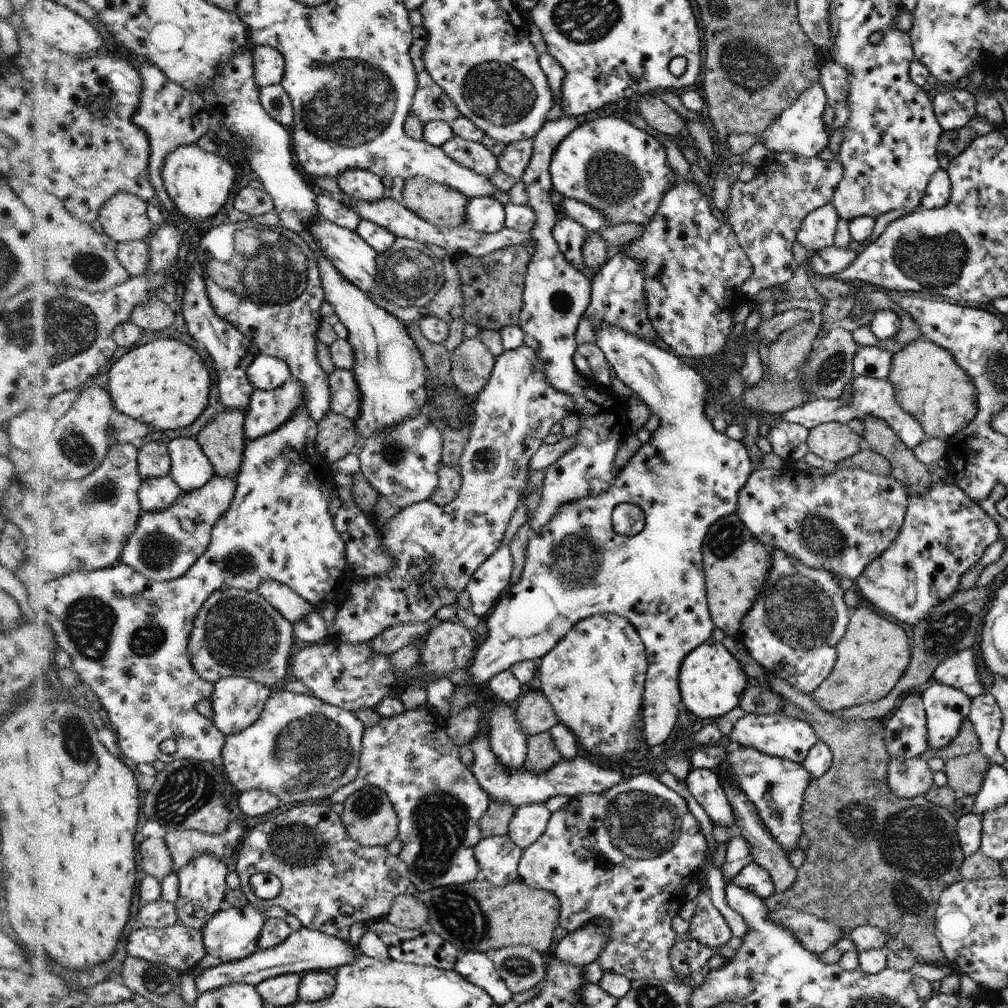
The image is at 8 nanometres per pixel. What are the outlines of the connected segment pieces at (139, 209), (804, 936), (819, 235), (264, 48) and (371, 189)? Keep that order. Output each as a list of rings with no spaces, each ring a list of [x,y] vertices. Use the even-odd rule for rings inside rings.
[[[120,191],[102,207],[100,221],[106,234],[119,244],[144,240],[155,229],[149,208],[142,196]]]
[[[780,909],[769,912],[769,919],[784,925],[793,932],[804,948],[820,955],[838,940],[844,938],[840,928],[829,919],[794,909]]]
[[[830,202],[817,208],[804,220],[797,232],[797,241],[806,248],[808,255],[833,246],[838,219],[836,206]]]
[[[270,45],[254,46],[253,57],[257,83],[263,89],[282,82],[285,74],[285,57],[278,48]]]
[[[350,169],[337,176],[337,183],[344,195],[361,201],[374,202],[389,195],[382,185],[381,177],[368,169]]]

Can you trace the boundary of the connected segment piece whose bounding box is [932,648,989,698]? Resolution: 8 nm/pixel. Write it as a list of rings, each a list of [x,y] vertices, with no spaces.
[[[976,648],[961,650],[943,660],[934,671],[932,676],[934,682],[960,689],[970,698],[987,692],[989,683],[978,673],[973,649]]]

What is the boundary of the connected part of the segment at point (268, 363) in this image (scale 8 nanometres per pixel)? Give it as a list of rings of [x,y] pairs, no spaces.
[[[261,354],[249,368],[251,381],[257,389],[271,391],[280,388],[293,378],[292,370],[285,360]]]

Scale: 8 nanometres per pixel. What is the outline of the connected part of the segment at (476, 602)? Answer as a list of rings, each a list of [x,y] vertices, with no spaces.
[[[501,546],[489,559],[478,567],[476,574],[465,588],[470,595],[471,611],[481,619],[492,610],[502,590],[510,584],[512,556],[509,546]]]

